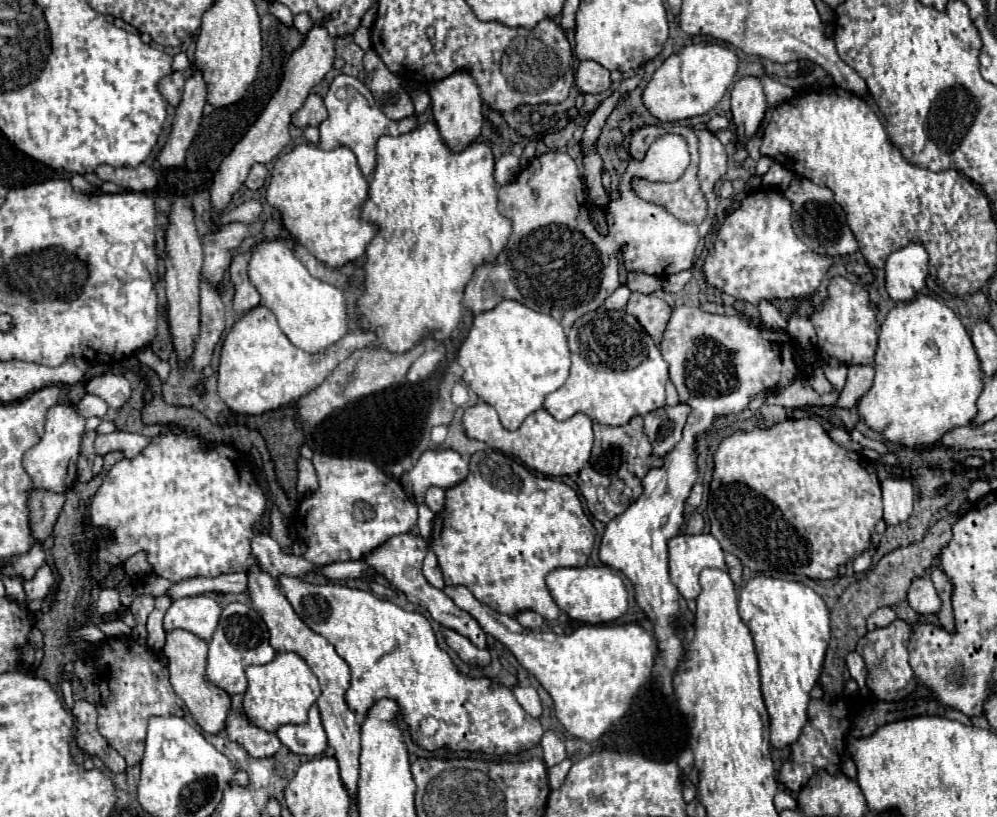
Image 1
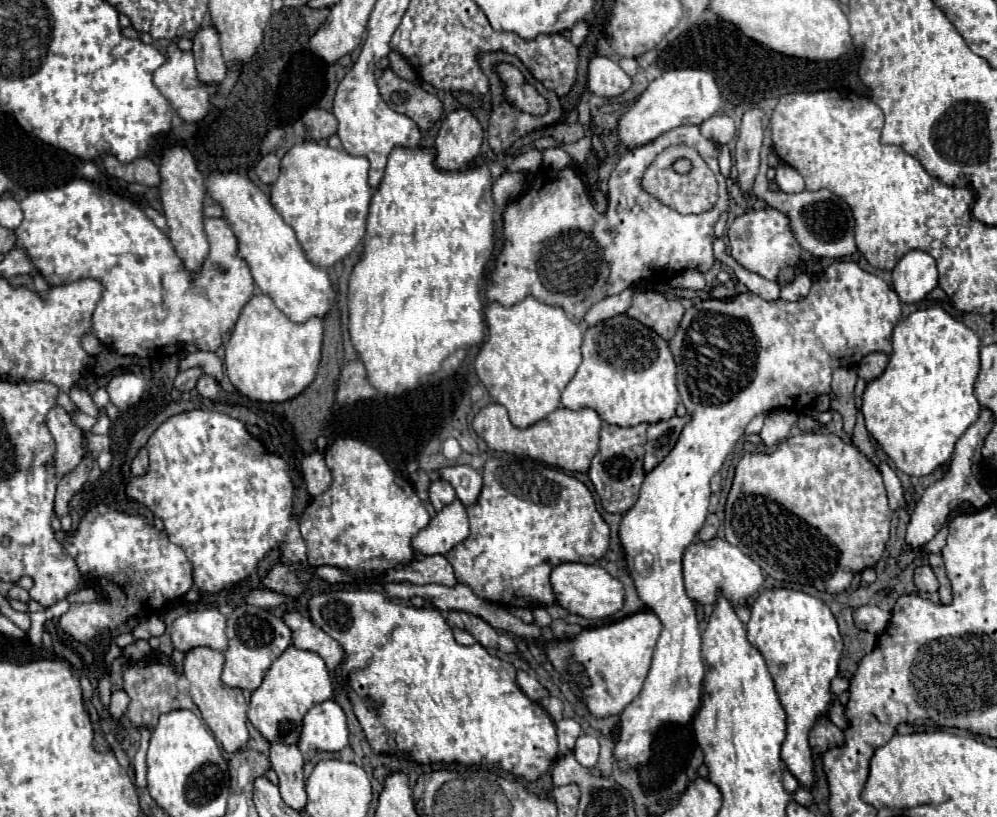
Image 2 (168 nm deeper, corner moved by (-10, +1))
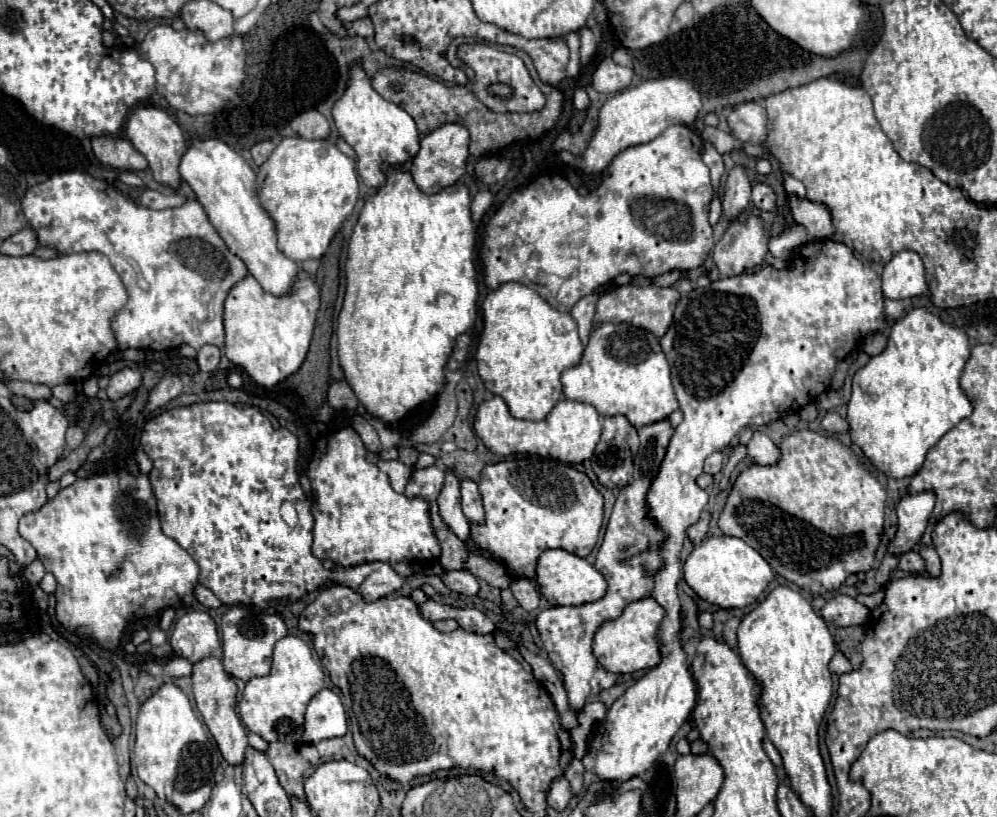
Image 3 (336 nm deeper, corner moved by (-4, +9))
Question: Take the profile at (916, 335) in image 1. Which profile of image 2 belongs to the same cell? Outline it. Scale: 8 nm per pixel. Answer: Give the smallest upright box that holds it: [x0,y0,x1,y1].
[861,304,981,476]

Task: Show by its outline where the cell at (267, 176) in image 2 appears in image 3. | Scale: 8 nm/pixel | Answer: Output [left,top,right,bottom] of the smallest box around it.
[251,140,275,166]

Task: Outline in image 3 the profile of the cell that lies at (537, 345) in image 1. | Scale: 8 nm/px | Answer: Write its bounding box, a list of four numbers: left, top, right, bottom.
[475,284,583,420]

